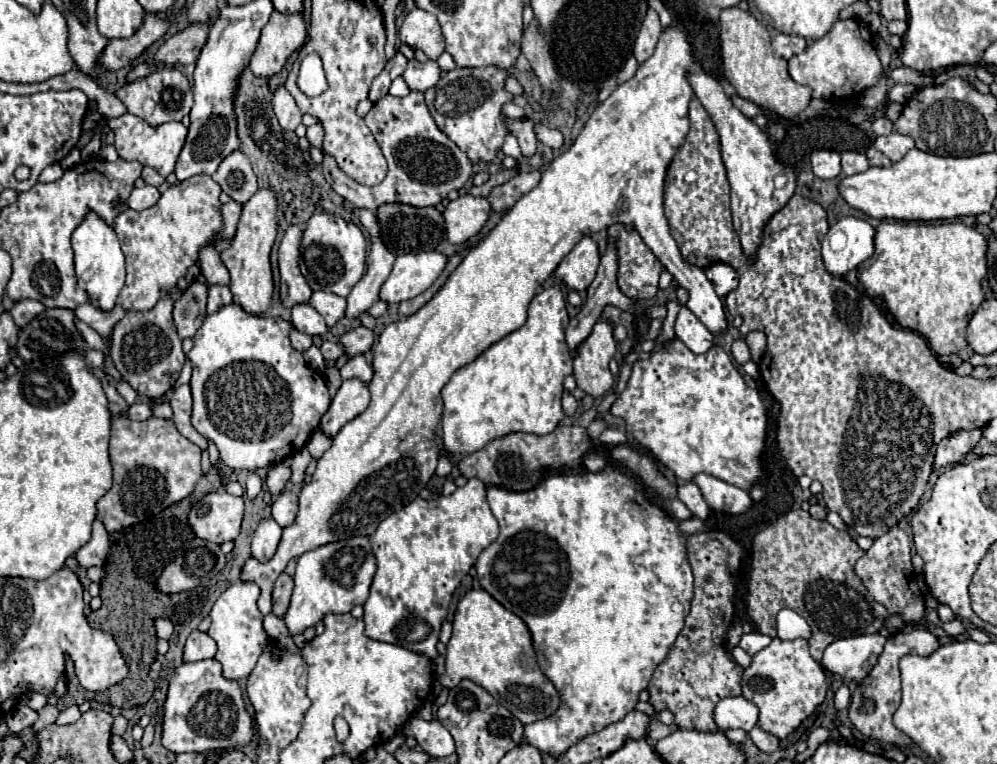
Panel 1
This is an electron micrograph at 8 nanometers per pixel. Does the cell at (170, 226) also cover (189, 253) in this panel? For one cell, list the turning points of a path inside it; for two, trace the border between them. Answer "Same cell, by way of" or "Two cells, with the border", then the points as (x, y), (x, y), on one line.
Same cell, by way of (190, 238)

